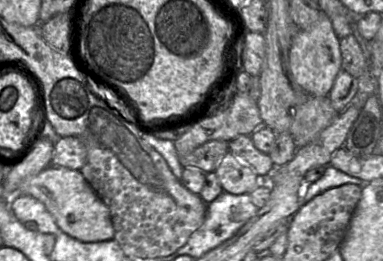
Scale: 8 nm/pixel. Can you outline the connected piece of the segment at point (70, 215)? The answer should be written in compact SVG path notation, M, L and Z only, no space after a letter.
M50 165L24 181L18 193L41 201L52 214L59 228L81 242L99 242L114 239L110 210L79 170Z

